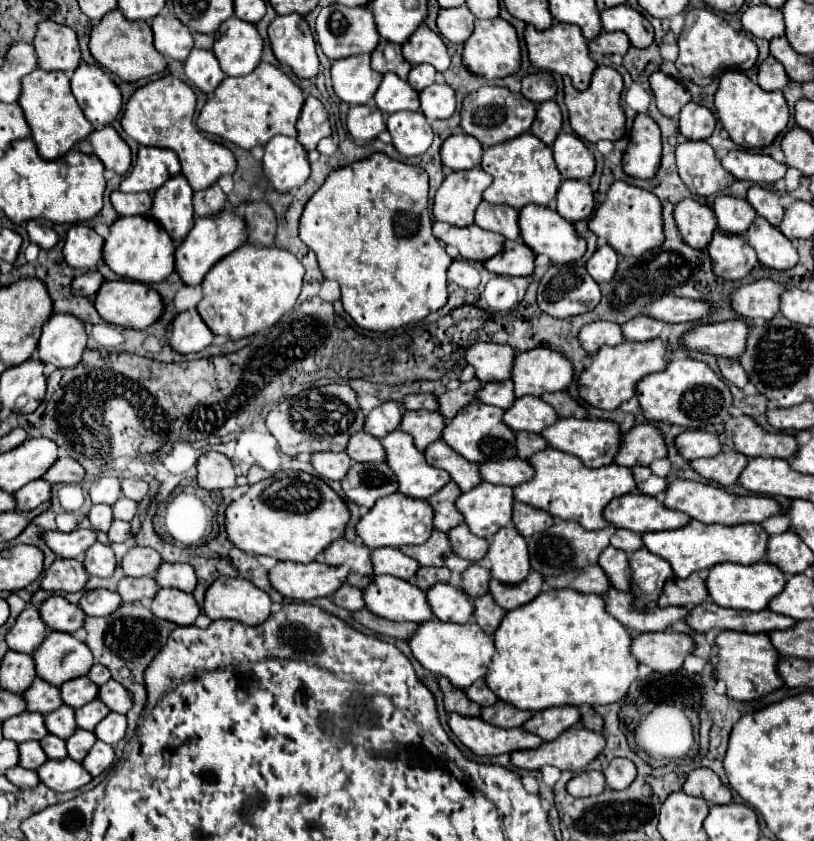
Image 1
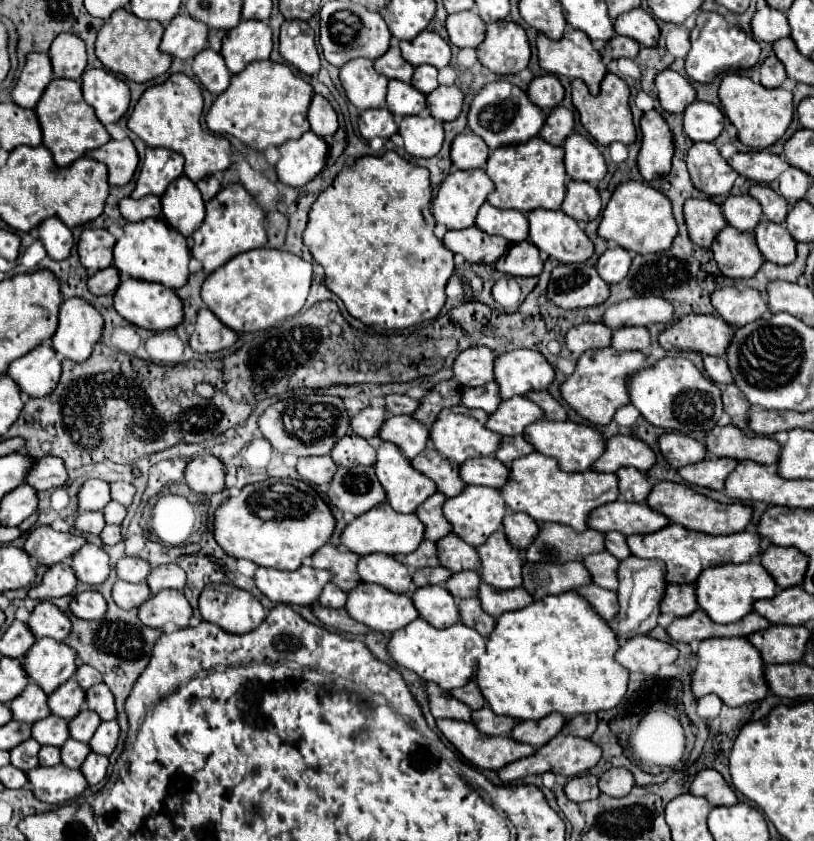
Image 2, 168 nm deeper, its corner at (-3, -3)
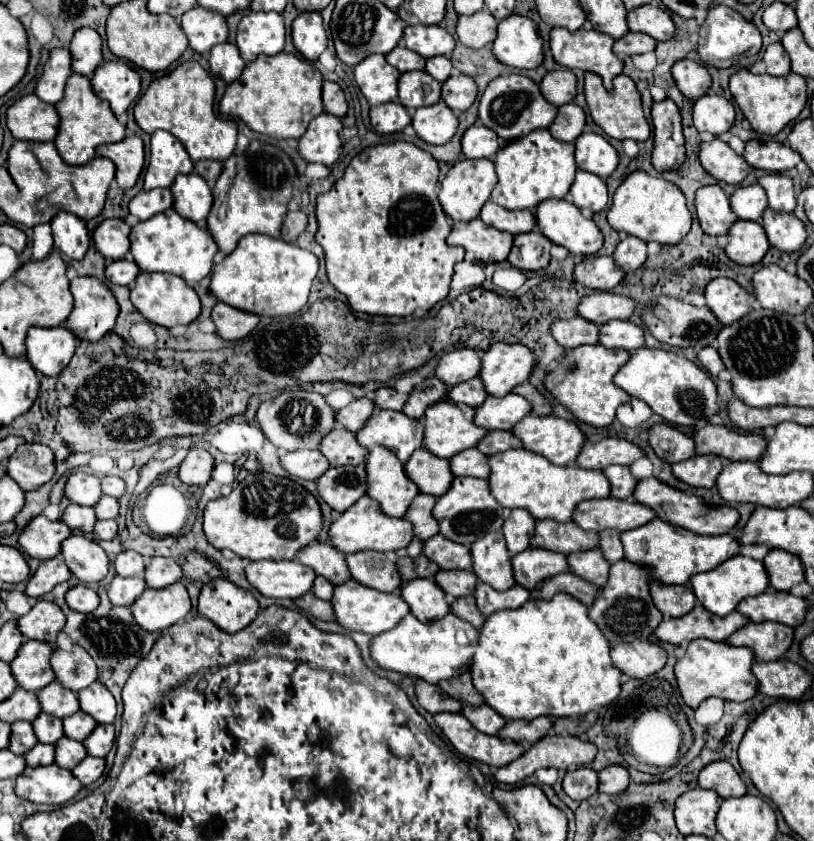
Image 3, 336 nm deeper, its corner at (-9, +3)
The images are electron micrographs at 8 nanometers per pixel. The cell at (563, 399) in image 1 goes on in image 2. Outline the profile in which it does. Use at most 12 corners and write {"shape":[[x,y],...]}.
{"shape":[[548,391],[526,397],[544,409],[546,419],[566,421],[566,409]]}

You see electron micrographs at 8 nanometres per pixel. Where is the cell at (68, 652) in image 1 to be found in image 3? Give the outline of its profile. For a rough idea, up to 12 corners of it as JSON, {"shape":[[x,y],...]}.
{"shape":[[20,645],[10,663],[18,687],[36,693],[54,681],[52,647]]}

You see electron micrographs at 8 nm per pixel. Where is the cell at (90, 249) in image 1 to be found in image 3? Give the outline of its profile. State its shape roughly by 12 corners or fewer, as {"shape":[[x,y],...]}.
{"shape":[[106,219],[92,239],[106,259],[130,251],[130,225]]}

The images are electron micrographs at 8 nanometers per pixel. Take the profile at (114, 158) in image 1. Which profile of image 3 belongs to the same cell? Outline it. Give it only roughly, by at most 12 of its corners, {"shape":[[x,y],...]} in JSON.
{"shape":[[140,137],[100,145],[116,165],[116,183],[132,189],[144,167]]}

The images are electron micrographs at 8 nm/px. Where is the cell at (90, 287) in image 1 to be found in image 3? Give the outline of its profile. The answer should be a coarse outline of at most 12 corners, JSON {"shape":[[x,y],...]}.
{"shape":[[134,259],[110,261],[106,279],[132,285],[140,273]]}

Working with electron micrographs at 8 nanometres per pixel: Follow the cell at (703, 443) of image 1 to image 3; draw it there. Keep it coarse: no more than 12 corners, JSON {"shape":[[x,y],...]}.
{"shape":[[666,423],[648,429],[654,453],[670,465],[696,455],[694,441]]}

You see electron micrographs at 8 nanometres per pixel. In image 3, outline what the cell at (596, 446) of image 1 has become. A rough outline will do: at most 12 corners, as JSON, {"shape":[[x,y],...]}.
{"shape":[[522,417],[524,449],[574,465],[586,439],[574,421]]}

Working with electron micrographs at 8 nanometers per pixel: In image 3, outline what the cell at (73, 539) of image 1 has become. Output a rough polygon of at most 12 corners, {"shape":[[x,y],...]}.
{"shape":[[38,515],[20,531],[24,553],[44,561],[72,531]]}

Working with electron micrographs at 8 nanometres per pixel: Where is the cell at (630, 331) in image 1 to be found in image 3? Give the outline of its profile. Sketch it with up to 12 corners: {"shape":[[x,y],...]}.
{"shape":[[630,321],[600,325],[600,343],[634,351],[644,345],[644,331]]}

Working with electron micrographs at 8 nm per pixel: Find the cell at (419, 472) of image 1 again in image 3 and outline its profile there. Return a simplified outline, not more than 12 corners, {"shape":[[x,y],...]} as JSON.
{"shape":[[384,447],[368,449],[366,495],[402,517],[418,495],[404,465]]}

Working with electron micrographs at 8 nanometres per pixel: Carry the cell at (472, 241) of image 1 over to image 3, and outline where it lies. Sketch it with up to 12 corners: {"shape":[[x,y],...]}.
{"shape":[[454,223],[448,245],[482,263],[506,261],[514,237],[482,223]]}

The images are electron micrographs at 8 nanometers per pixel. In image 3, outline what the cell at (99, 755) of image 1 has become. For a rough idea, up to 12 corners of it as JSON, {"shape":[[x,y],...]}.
{"shape":[[84,757],[72,773],[82,785],[104,773],[104,759]]}

